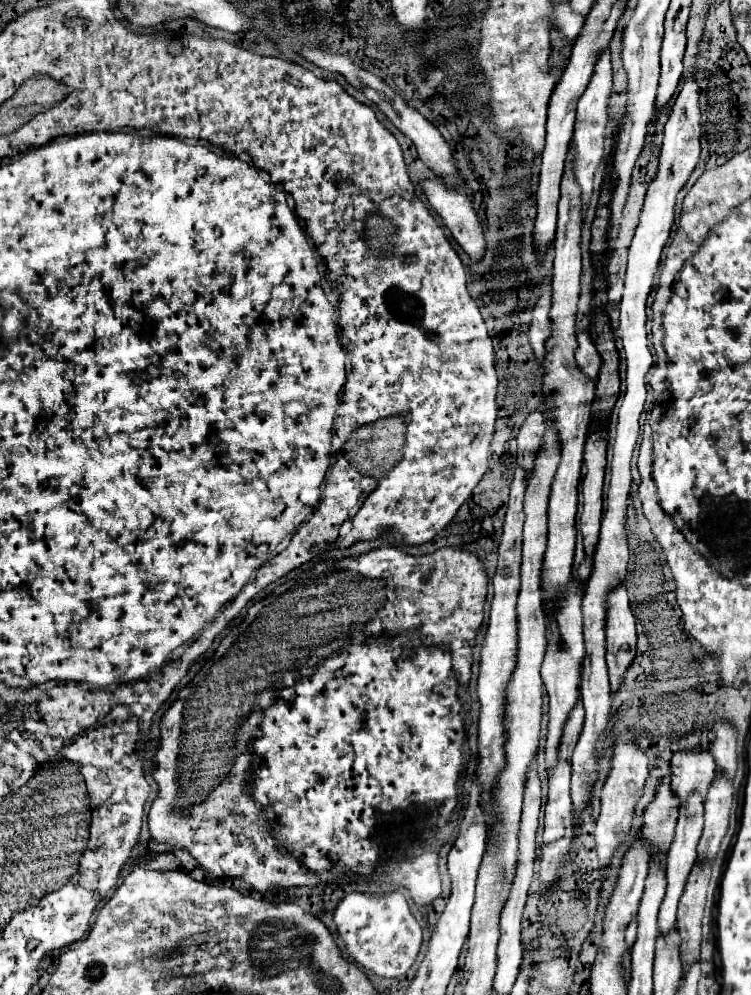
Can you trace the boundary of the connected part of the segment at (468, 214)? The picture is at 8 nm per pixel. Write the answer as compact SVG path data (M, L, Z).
M432 176L420 182L422 192L426 194L430 206L438 212L444 226L452 232L454 240L462 250L472 258L480 260L484 254L484 234L472 198L456 188L448 188L442 178Z

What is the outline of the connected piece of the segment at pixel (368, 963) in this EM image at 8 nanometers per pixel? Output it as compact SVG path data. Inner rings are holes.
M398 890L386 892L382 896L350 892L332 910L332 920L348 956L376 976L400 978L408 972L418 956L422 944L422 928L412 916L406 898Z

